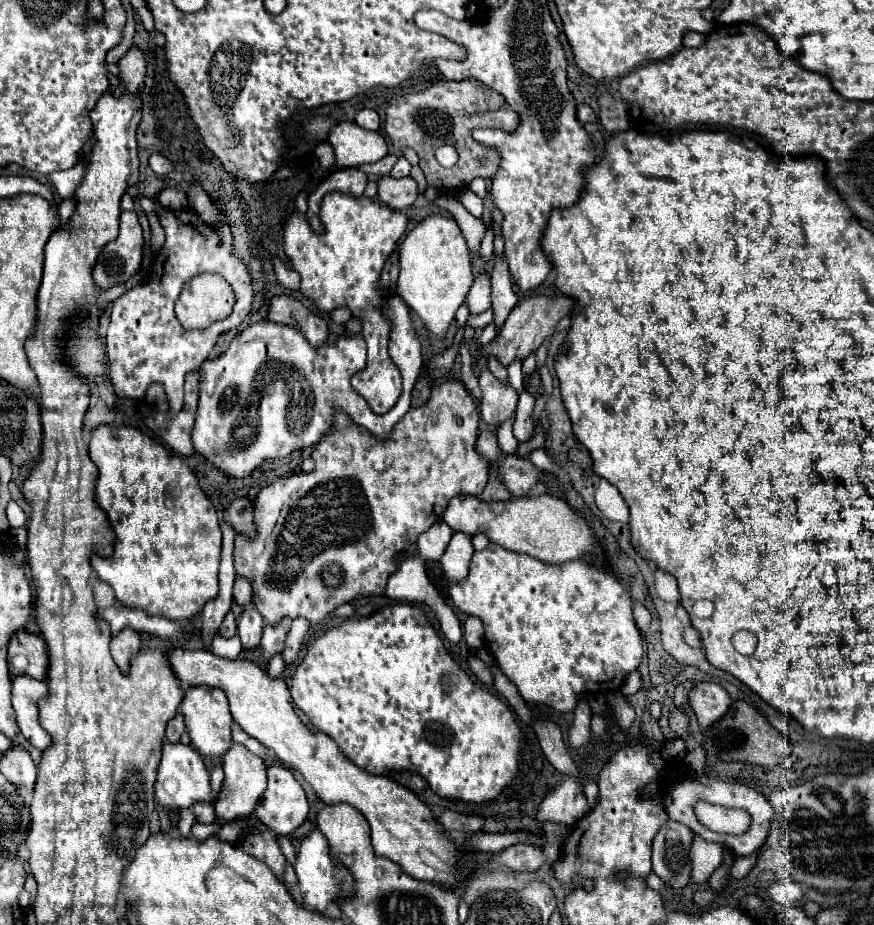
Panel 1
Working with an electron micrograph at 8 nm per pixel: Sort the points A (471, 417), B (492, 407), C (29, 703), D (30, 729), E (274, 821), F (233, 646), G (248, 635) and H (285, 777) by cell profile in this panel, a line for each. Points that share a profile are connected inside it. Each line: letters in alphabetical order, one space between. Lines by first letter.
A
B
C D
E H
F
G

